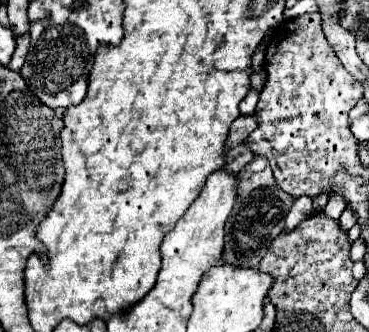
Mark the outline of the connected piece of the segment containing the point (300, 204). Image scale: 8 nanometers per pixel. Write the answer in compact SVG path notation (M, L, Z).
M308 196L298 198L298 200L292 204L292 208L290 208L288 216L286 216L286 226L284 226L284 230L286 230L286 232L294 230L294 228L296 228L302 220L306 220L310 214L312 214L312 198L308 198Z

